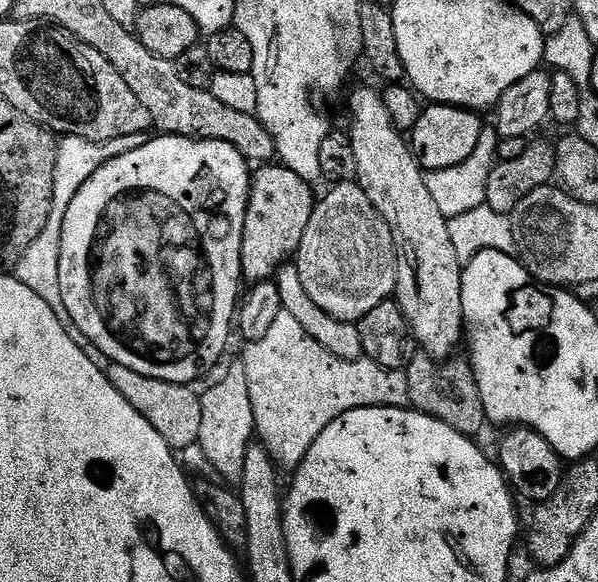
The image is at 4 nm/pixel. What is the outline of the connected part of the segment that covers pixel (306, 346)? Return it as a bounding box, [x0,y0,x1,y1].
[241,311,411,468]

